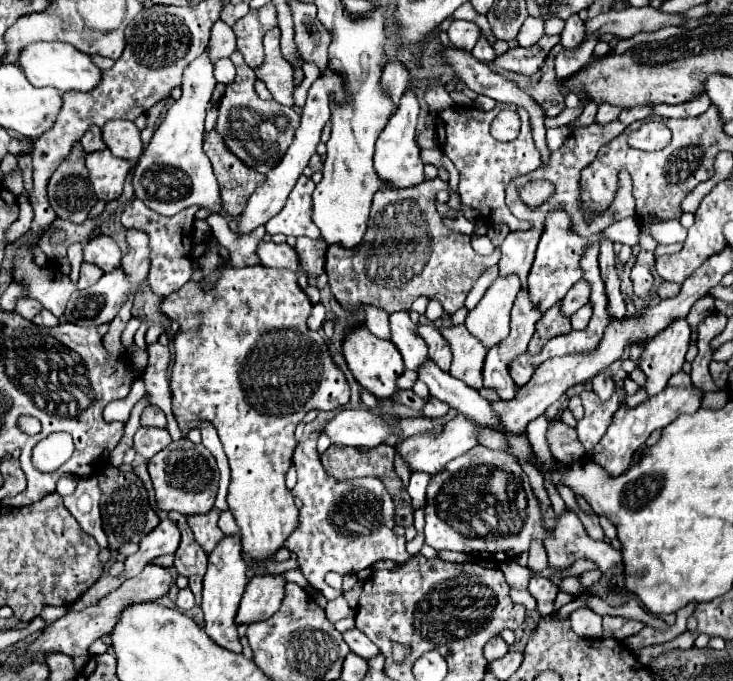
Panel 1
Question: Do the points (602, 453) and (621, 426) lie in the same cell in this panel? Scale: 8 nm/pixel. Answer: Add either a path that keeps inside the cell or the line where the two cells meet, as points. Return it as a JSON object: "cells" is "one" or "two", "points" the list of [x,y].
{"cells":"one","points":[[613,447]]}

